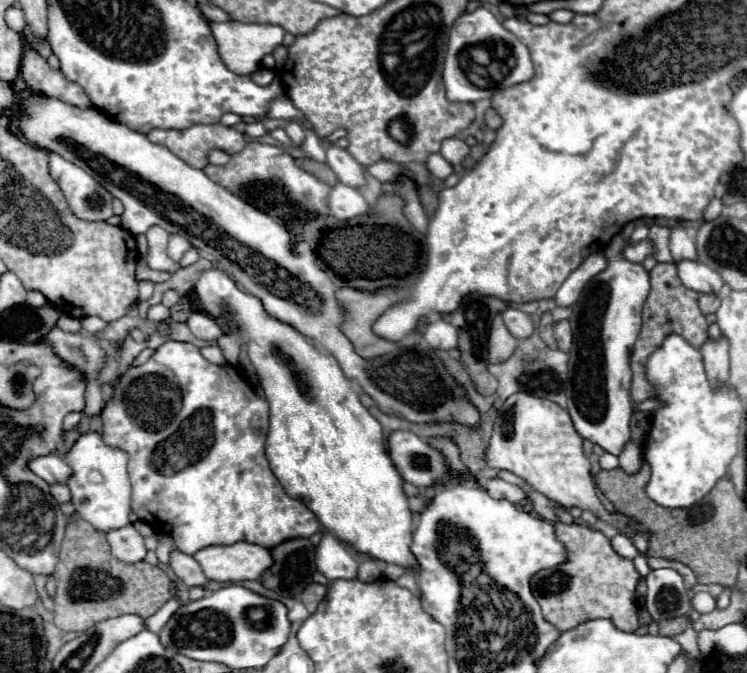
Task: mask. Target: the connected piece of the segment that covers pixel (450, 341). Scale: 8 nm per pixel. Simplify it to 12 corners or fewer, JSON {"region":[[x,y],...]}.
{"region":[[443,319],[427,323],[423,339],[431,349],[457,347],[457,329]]}

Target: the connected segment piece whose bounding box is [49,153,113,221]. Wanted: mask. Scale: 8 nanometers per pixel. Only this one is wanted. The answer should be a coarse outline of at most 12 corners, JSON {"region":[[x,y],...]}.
{"region":[[49,153],[49,173],[79,219],[113,217],[113,195]]}

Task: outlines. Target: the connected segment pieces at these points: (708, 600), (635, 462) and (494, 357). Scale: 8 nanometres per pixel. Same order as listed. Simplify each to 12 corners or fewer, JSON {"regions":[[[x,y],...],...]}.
{"regions":[[[695,593],[691,605],[699,613],[715,609],[709,593]],[[633,441],[619,455],[619,465],[627,473],[641,467],[641,447]],[[497,315],[489,331],[489,363],[507,361],[519,341]]]}

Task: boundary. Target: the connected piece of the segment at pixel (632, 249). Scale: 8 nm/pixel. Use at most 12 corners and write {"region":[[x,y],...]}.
{"region":[[651,241],[627,245],[623,255],[633,263],[643,263],[653,251]]}

